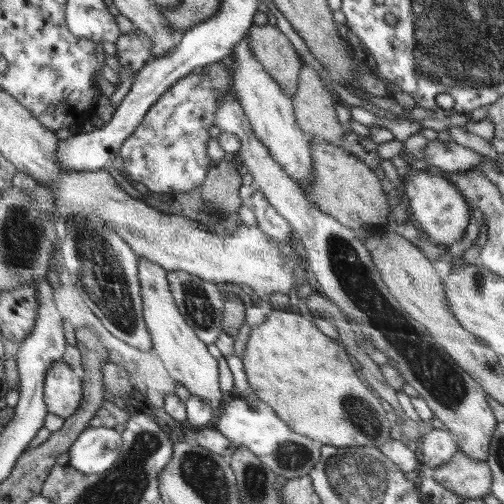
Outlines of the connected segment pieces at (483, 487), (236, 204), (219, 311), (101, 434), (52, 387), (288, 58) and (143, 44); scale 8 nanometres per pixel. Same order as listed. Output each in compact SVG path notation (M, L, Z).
M464 451L456 452L446 465L432 469L432 477L444 488L466 499L482 499L491 494L491 467L488 462L476 461Z
M224 159L212 165L210 172L204 177L204 181L186 193L155 193L148 192L145 195L136 195L144 200L148 206L155 210L162 211L163 214L181 215L191 219L194 223L199 223L202 227L212 230L214 234L220 236L230 236L236 228L242 224L239 217L239 210L245 204L239 194L240 174L236 172L236 165L233 162Z
M184 270L167 271L167 280L171 284L171 294L175 299L176 308L180 310L186 324L202 342L214 344L223 331L221 324L224 314L224 295L216 288L216 283L202 280L200 276Z
M86 427L68 450L70 467L84 474L104 473L118 460L123 435L114 427Z
M63 360L48 368L43 388L44 401L50 414L64 419L78 412L83 402L83 380L80 380L70 365Z
M252 24L246 33L254 57L268 70L288 96L294 96L299 85L302 62L288 38L275 26Z
M135 28L132 32L120 36L115 45L116 57L120 64L133 72L139 73L140 69L152 59L152 45L154 44L140 28Z

